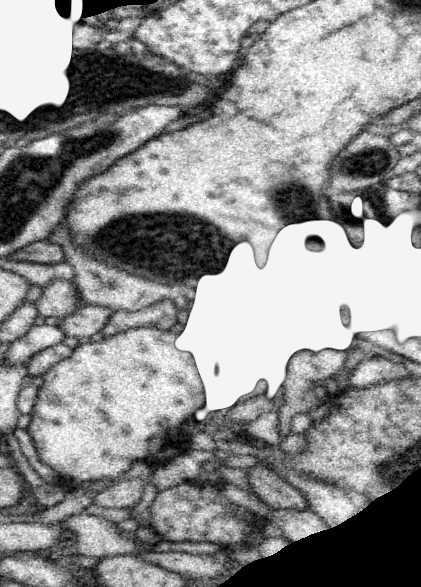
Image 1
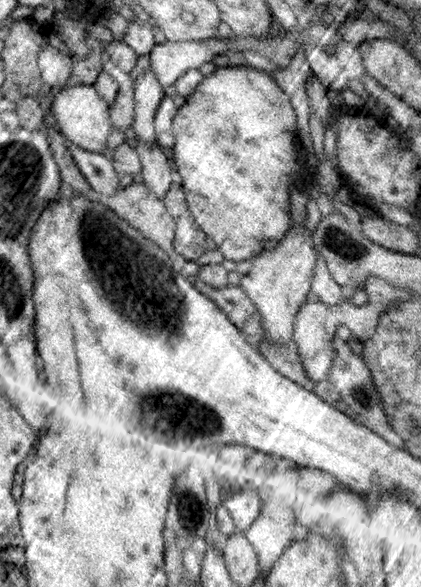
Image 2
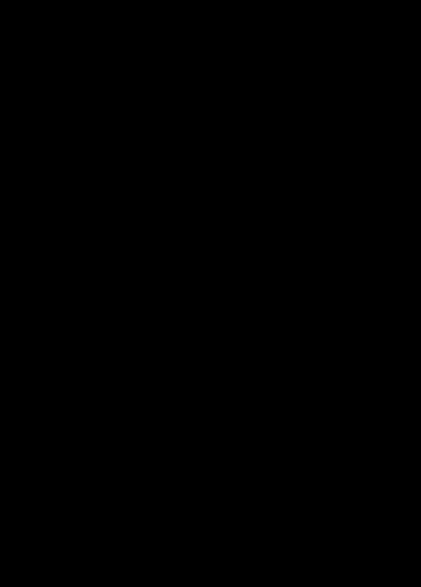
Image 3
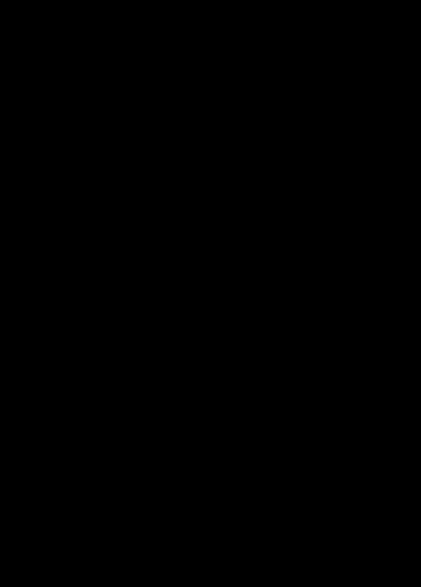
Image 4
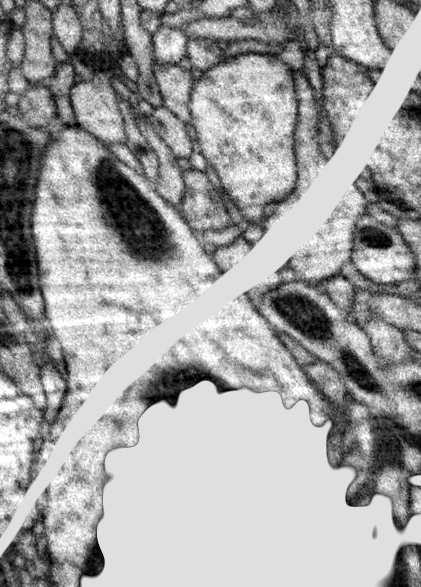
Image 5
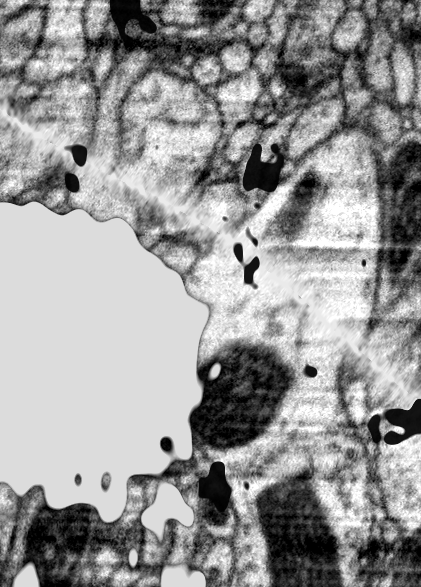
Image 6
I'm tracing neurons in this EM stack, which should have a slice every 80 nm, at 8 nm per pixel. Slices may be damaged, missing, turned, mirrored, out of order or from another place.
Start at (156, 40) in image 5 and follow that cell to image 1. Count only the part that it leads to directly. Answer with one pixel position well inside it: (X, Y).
(21, 350)

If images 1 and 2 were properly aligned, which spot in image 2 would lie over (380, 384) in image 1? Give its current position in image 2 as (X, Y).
(370, 386)

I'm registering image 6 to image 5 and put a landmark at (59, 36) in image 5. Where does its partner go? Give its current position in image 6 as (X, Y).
(355, 48)

